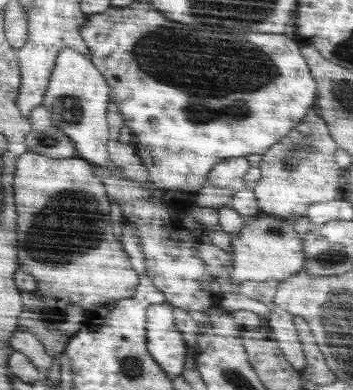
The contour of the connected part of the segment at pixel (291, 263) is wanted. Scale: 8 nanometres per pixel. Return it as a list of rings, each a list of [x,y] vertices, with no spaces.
[[[261,214],[248,220],[235,238],[230,241],[232,258],[234,258],[233,271],[229,275],[232,283],[230,294],[240,294],[238,285],[244,281],[266,281],[276,279],[285,282],[294,275],[302,274],[308,258],[304,252],[304,242],[298,233],[294,233],[288,218]]]

